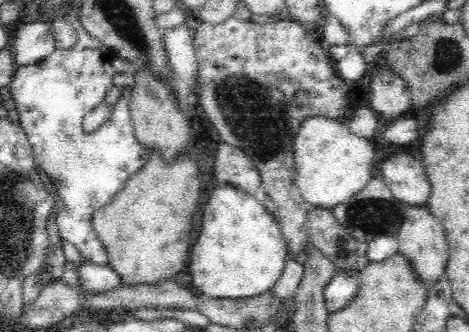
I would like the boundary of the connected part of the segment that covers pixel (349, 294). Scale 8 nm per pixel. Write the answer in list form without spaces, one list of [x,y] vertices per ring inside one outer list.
[[[352,272],[334,274],[334,278],[324,288],[326,310],[330,314],[340,312],[354,300],[356,292],[358,292],[358,276],[356,274],[352,274]]]

